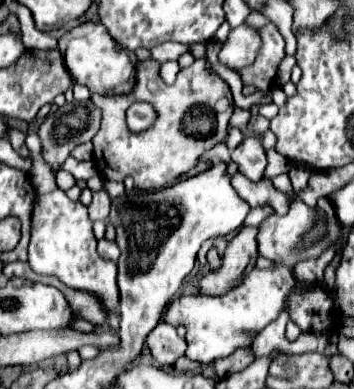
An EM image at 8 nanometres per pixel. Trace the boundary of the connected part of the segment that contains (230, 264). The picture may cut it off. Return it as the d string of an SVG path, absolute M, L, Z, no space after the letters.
M243 226L225 248L223 264L215 274L207 274L199 280L199 294L223 296L239 286L243 272L257 258L257 228Z

